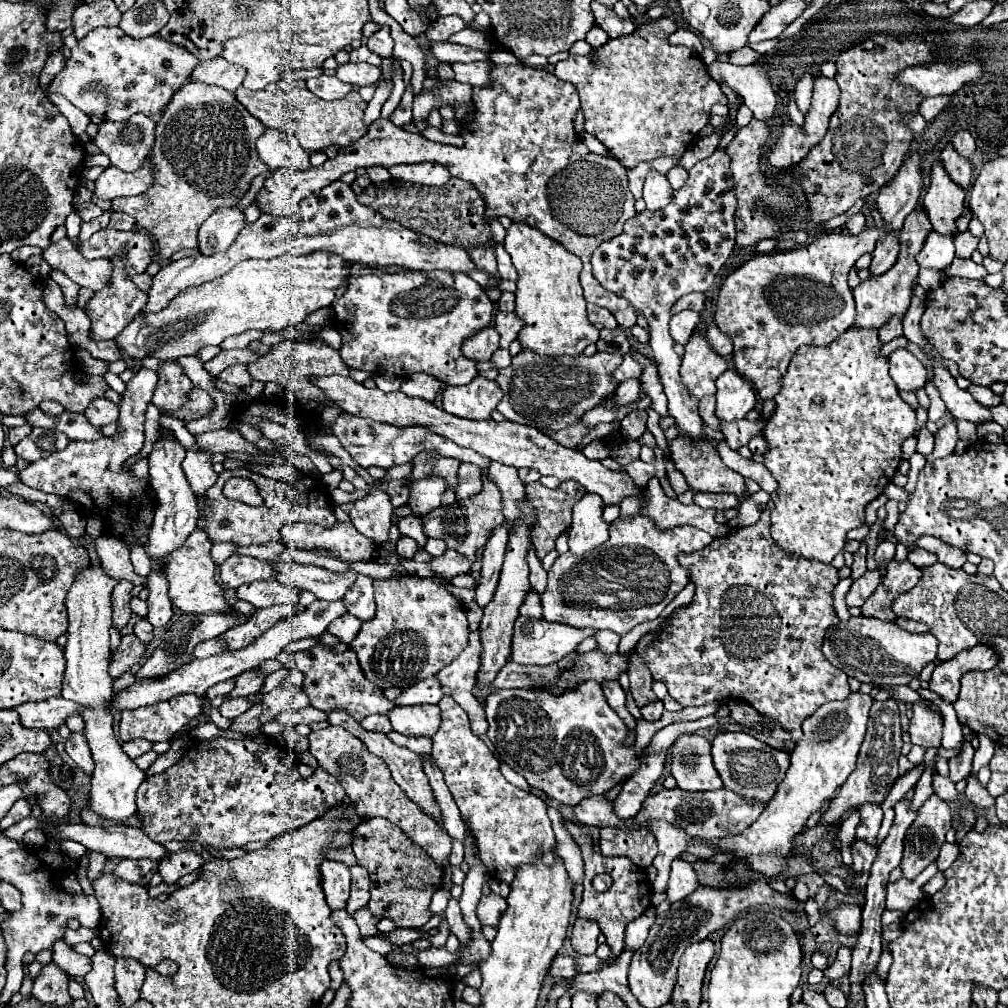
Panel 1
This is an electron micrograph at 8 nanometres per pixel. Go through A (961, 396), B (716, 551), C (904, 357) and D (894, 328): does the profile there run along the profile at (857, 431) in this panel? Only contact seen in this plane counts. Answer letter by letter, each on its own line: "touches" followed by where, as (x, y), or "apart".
A: apart
B: touches (789, 552)
C: touches (890, 375)
D: touches (879, 336)

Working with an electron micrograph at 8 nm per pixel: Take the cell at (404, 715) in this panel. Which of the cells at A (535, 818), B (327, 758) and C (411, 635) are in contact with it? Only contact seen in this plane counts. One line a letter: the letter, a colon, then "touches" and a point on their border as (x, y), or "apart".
A: touches (439, 722)
B: apart
C: apart

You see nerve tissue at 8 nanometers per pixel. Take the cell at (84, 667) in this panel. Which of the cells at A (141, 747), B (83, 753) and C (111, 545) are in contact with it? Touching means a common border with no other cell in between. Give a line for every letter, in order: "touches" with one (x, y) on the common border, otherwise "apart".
A: touches (126, 753)
B: touches (90, 752)
C: touches (108, 574)

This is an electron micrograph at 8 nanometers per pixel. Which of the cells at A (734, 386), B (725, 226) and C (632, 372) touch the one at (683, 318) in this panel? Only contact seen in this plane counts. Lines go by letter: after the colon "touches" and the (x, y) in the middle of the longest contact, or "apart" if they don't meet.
A: apart
B: touches (669, 328)
C: apart

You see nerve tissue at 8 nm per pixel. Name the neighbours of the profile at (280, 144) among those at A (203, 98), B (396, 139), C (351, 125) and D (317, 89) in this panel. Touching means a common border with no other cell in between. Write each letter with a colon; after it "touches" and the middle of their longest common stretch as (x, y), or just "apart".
A: touches (257, 150)
B: touches (291, 169)
C: touches (292, 136)
D: apart

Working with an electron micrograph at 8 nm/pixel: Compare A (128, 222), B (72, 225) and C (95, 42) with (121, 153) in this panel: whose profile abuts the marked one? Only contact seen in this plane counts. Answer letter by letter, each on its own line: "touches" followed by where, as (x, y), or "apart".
A: apart
B: apart
C: touches (128, 117)

